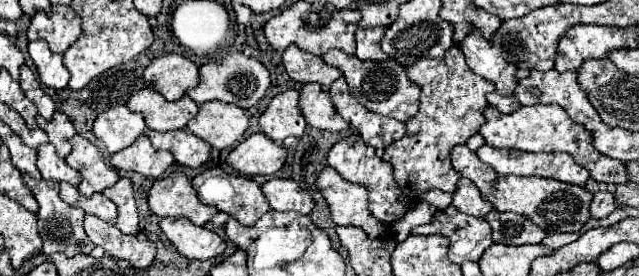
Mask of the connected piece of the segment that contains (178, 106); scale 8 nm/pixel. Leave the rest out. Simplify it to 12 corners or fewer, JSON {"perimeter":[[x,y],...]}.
{"perimeter":[[140,89],[128,109],[154,131],[184,129],[198,105],[186,95],[174,103]]}

